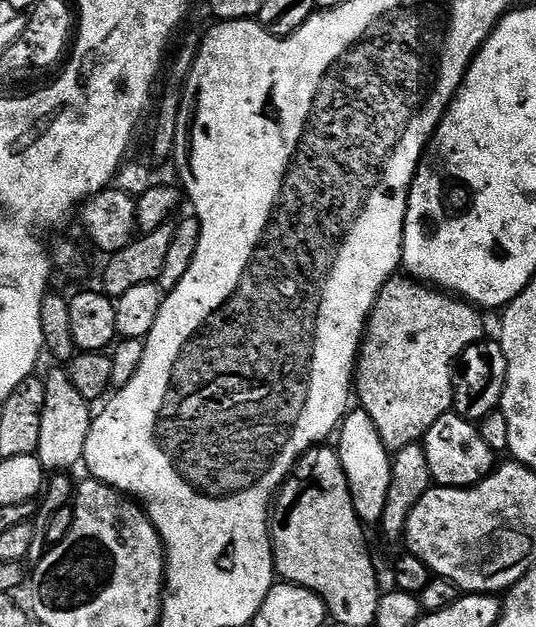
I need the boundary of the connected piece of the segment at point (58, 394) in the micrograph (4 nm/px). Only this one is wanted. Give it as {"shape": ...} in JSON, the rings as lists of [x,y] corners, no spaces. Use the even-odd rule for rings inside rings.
{"shape":[[[57,369],[44,376],[45,396],[43,397],[43,425],[39,429],[39,449],[37,460],[50,472],[61,473],[65,467],[80,464],[85,457],[85,446],[89,430],[95,418],[95,411],[90,400],[85,399],[75,385],[71,385],[68,370]]]}

